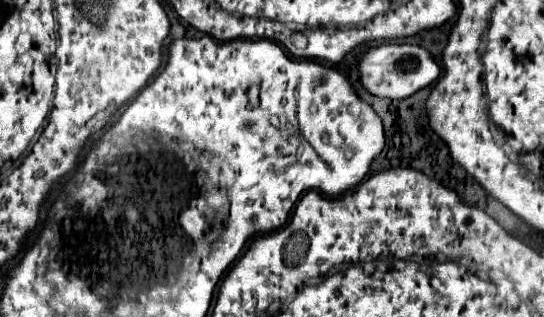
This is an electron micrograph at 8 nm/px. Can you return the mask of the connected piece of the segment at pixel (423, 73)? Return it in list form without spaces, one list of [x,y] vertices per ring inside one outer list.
[[[388,43],[380,45],[376,49],[370,49],[362,55],[360,59],[360,81],[362,85],[378,97],[388,97],[388,99],[406,99],[414,95],[416,91],[432,85],[440,77],[440,63],[428,53],[424,47],[418,45],[398,45],[398,43]]]

